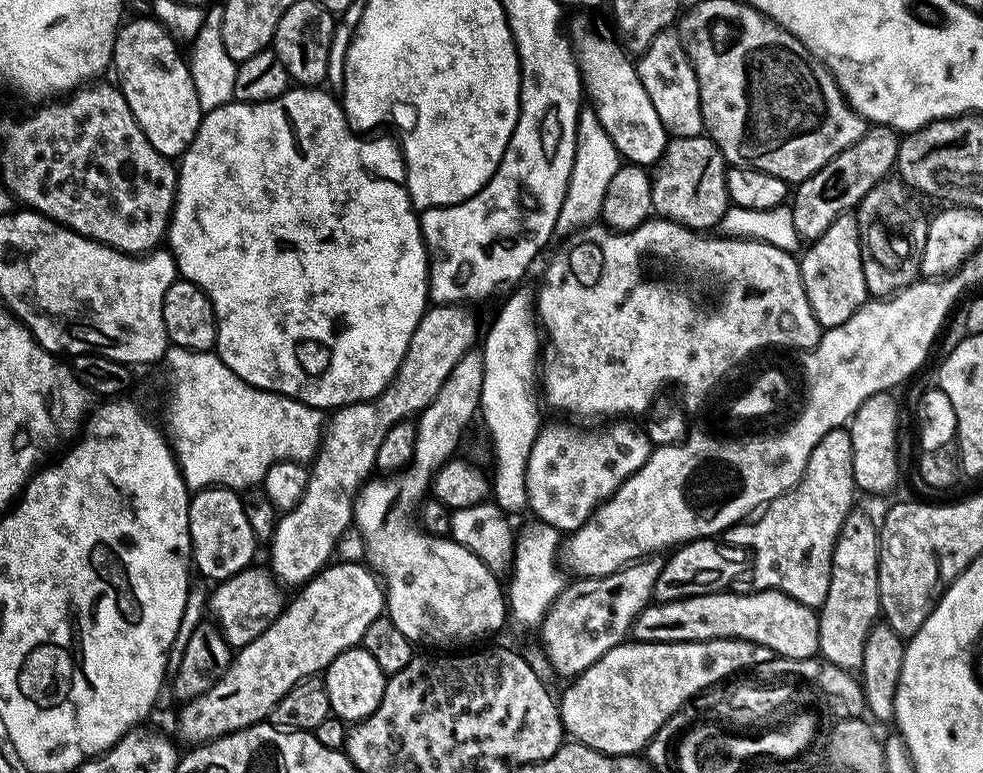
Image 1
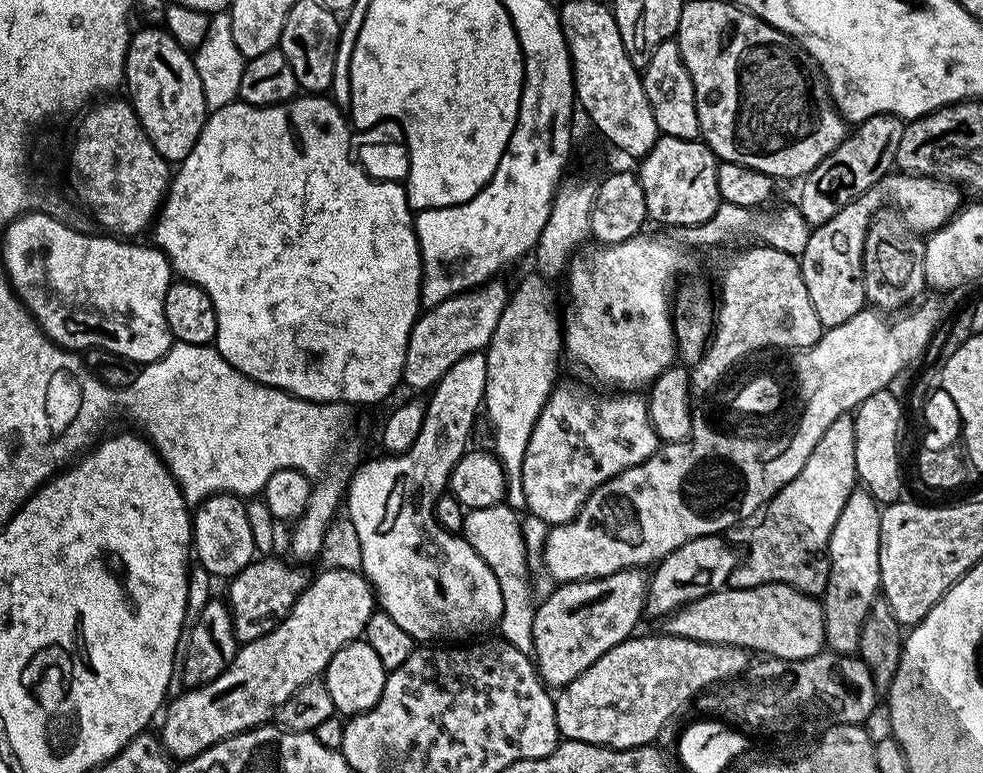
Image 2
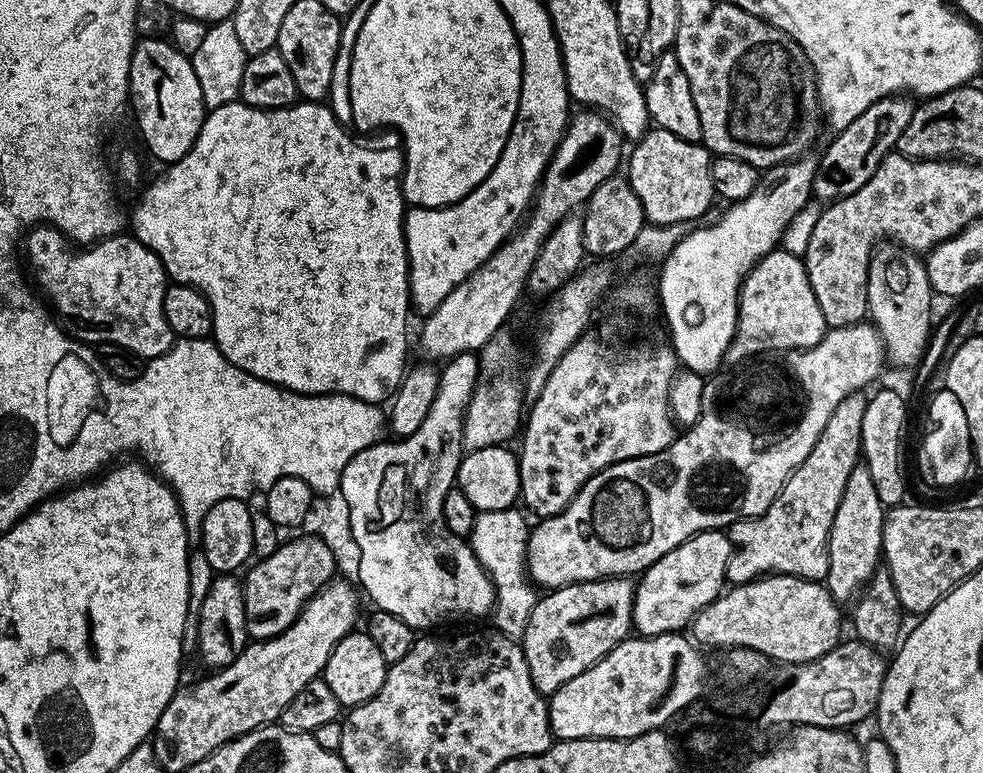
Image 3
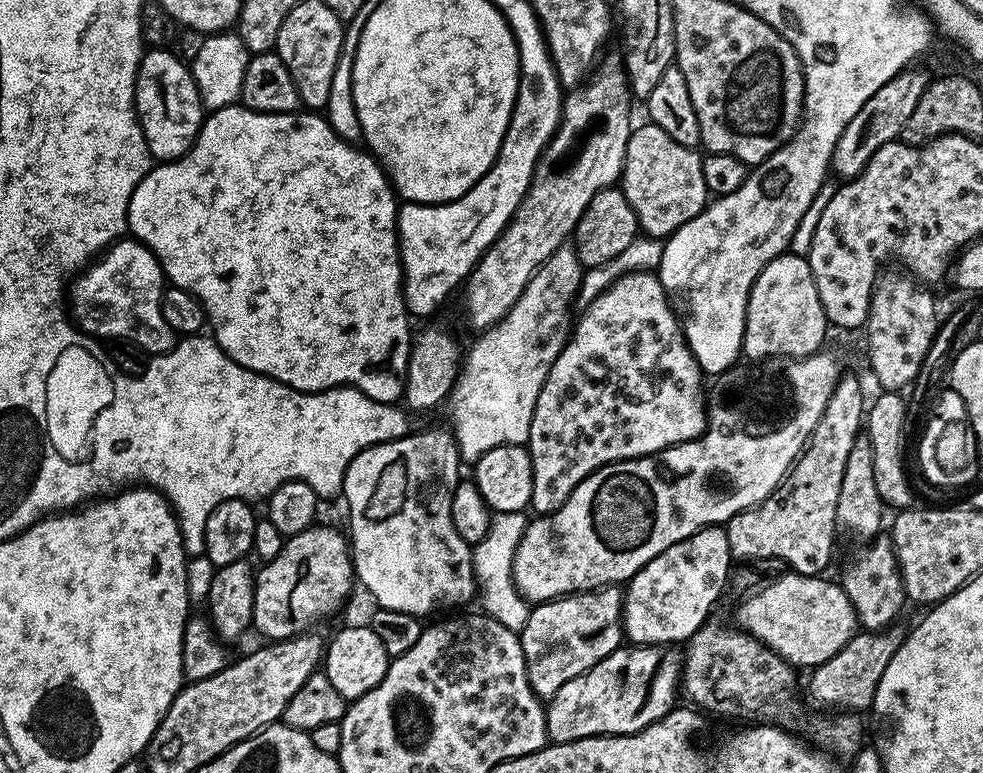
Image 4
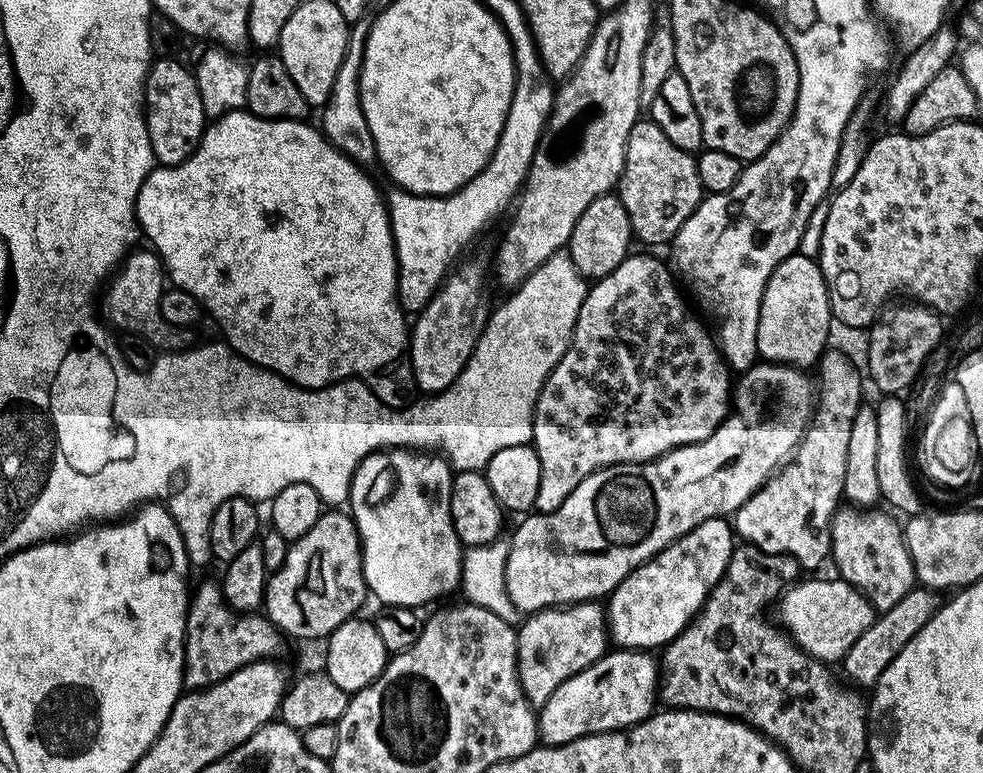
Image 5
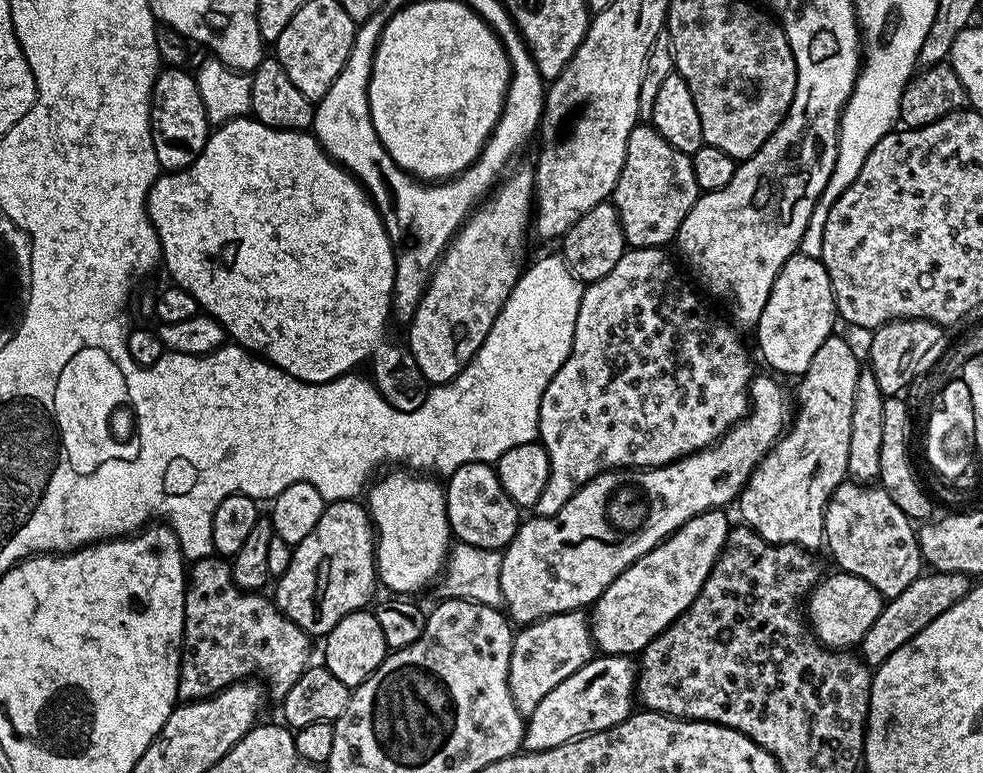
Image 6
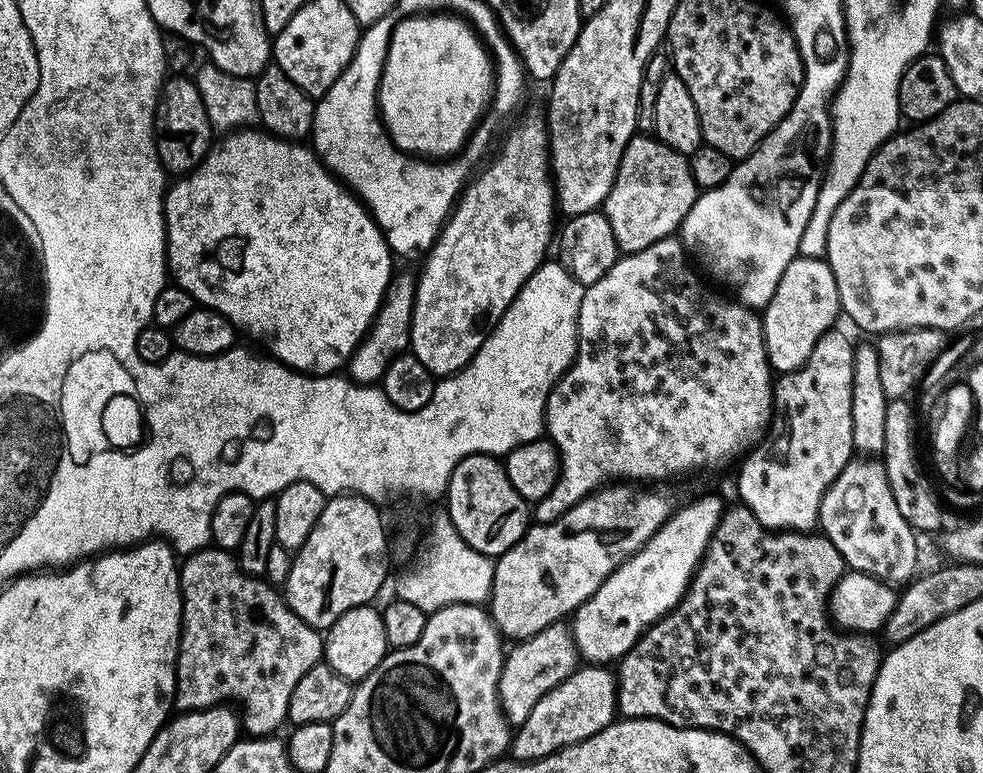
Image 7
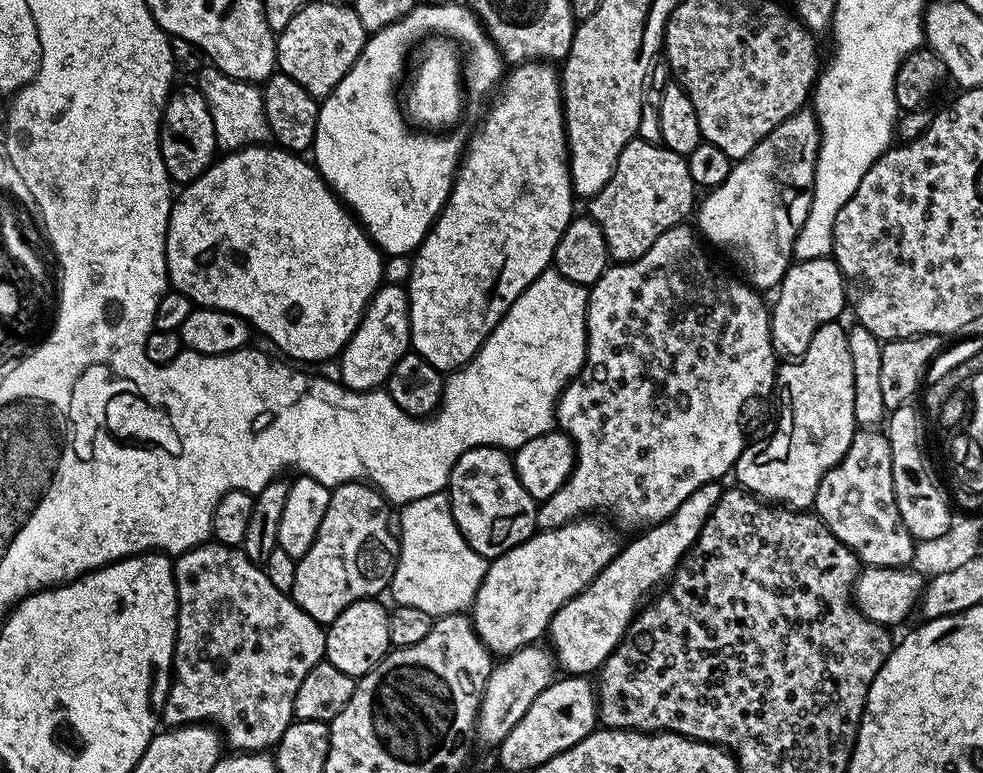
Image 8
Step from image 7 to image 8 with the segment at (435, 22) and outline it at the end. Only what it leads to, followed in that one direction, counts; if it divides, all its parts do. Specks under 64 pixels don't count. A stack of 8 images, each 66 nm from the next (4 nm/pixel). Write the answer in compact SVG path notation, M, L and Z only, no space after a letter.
M429 38L423 41L424 53L416 64L416 73L412 76L412 85L408 93L403 93L402 108L407 119L420 130L448 130L460 116L460 111L466 105L466 89L462 83L462 53L455 43L443 38Z

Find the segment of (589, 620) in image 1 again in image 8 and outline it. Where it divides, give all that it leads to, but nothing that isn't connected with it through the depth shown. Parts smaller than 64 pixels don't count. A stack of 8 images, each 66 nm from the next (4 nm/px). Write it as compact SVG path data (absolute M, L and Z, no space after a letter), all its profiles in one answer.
M539 643L527 644L517 652L497 659L490 674L484 678L484 693L480 696L480 713L476 715L475 739L484 744L498 746L518 726L522 714L530 710L534 698L546 690L557 679L558 665L556 657L547 647L540 648Z

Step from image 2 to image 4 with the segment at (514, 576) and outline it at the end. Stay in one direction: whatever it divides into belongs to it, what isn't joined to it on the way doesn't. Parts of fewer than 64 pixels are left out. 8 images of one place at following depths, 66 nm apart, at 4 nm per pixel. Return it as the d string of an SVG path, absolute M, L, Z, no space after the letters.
M518 511L495 512L491 518L486 538L473 545L472 568L475 571L477 589L482 598L483 613L502 623L511 632L519 634L529 620L531 607L513 582L513 560L518 544L527 528L527 515Z

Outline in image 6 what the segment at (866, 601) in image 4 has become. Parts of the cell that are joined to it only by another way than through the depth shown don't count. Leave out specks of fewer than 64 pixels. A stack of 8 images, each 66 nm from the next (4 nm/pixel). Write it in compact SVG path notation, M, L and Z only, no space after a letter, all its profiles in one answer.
M845 482L837 486L824 511L824 538L826 548L832 551L832 556L836 559L835 567L841 572L849 572L865 579L884 598L902 594L902 590L906 590L906 586L910 586L910 582L914 582L922 574L917 529L913 521L902 514L898 506L894 506L894 498L890 498L890 494L886 494L882 487L865 486L860 482Z

